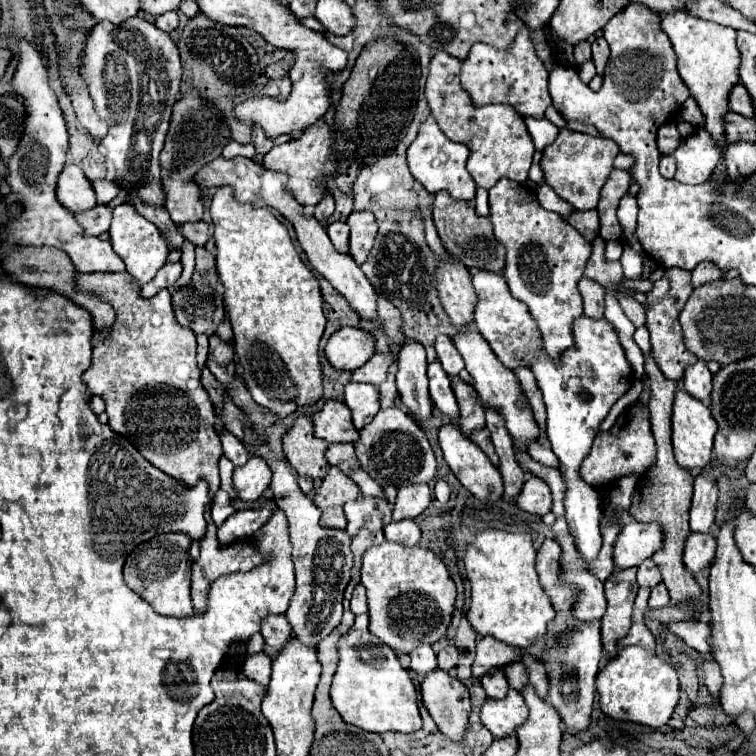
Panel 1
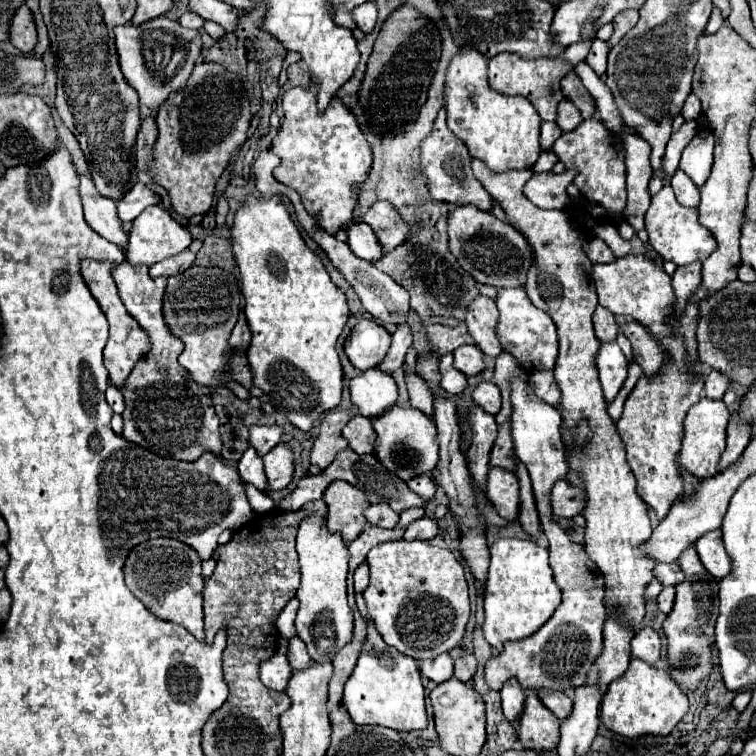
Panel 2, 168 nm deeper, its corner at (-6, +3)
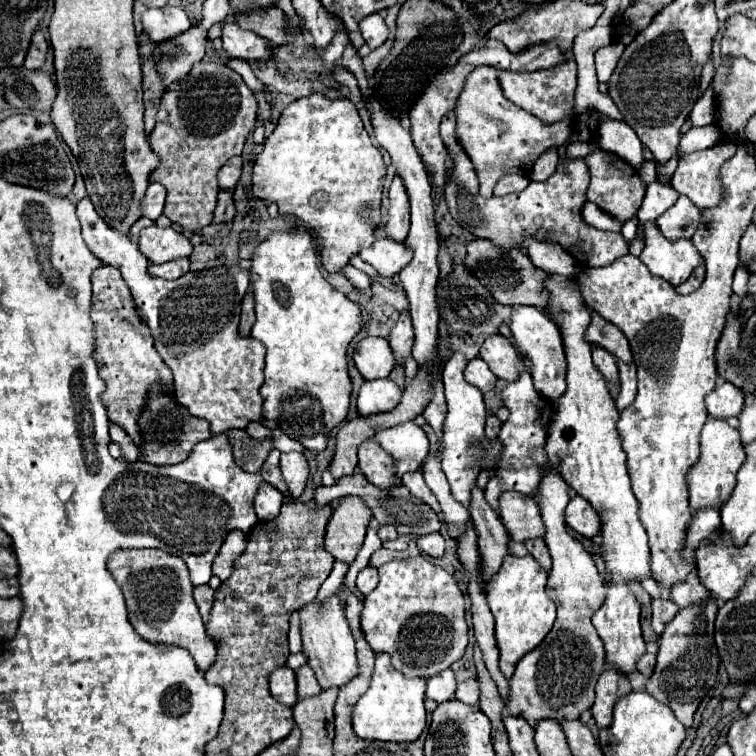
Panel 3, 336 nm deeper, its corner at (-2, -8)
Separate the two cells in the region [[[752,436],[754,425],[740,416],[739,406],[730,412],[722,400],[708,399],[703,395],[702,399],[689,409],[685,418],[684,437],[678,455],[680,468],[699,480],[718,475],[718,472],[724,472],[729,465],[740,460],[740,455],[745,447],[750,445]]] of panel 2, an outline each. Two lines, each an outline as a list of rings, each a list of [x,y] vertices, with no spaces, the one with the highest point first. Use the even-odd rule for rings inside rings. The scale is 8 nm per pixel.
[[[702,396],[689,412],[684,422],[684,437],[681,452],[678,455],[680,468],[688,471],[691,476],[699,480],[718,475],[718,462],[726,448],[726,430],[731,412],[722,400],[708,399]]]
[[[737,406],[731,412],[726,430],[726,448],[718,462],[718,472],[724,472],[729,465],[736,464],[740,460],[741,453],[748,447],[754,436],[754,425],[740,416],[740,408]]]

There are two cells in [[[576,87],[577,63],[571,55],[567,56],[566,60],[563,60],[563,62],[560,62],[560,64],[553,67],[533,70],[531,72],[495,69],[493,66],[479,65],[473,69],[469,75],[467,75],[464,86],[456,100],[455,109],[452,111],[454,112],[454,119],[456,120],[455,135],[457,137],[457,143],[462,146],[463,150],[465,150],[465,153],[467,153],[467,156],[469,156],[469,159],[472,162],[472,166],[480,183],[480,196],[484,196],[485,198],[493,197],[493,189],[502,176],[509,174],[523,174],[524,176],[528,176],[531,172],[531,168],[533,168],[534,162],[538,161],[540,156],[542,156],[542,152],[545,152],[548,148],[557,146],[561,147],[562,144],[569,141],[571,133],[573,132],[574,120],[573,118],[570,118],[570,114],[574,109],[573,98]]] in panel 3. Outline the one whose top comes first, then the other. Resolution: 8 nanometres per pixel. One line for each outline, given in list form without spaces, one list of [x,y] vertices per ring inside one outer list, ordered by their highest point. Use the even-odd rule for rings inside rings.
[[[569,55],[566,60],[553,67],[531,72],[498,69],[498,83],[502,94],[515,106],[533,114],[542,124],[554,124],[570,118],[574,109],[574,93],[577,87],[577,63]]]
[[[479,65],[467,75],[452,111],[456,120],[457,143],[469,156],[479,179],[479,194],[485,198],[493,197],[493,189],[502,176],[528,176],[542,152],[561,147],[573,132],[573,118],[542,124],[539,118],[507,100],[498,83],[498,69],[493,66]]]

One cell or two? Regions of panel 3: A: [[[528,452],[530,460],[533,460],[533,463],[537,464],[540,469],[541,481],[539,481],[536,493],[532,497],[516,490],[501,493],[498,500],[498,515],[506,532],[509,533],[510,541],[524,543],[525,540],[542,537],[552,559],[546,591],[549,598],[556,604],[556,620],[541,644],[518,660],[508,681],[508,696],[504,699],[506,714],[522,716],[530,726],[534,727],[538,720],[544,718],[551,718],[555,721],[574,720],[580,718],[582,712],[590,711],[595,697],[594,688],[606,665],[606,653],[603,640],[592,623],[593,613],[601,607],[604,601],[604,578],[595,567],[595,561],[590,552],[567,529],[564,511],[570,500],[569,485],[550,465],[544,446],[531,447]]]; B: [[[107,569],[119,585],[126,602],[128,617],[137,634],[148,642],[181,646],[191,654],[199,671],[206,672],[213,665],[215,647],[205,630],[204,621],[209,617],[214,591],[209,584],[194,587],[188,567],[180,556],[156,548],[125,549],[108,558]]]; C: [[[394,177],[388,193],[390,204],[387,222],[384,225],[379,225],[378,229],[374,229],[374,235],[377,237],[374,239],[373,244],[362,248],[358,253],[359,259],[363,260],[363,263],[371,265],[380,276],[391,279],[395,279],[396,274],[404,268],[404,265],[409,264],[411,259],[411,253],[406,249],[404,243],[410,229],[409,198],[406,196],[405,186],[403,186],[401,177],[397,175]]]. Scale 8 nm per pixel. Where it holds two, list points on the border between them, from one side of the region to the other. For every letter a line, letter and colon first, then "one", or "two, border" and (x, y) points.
A: two, border (531, 497), (534, 499), (540, 513), (543, 527), (542, 537)
B: two, border (194, 587), (192, 596), (204, 620)
C: two, border (377, 236), (385, 236), (403, 243)

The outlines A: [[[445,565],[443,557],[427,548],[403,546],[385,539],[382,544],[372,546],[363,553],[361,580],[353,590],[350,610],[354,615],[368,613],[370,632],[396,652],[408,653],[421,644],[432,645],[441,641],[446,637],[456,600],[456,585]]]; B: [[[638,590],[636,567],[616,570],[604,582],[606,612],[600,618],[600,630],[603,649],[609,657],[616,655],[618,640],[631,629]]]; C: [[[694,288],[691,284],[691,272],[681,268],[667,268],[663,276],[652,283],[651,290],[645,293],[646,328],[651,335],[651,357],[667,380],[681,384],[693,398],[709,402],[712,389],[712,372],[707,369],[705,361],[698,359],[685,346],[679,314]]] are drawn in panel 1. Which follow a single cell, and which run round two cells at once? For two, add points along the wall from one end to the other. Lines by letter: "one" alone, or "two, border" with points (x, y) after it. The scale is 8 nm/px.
A: two, border (360, 583), (364, 587), (368, 612)
B: one
C: two, border (697, 358), (684, 369), (681, 383)

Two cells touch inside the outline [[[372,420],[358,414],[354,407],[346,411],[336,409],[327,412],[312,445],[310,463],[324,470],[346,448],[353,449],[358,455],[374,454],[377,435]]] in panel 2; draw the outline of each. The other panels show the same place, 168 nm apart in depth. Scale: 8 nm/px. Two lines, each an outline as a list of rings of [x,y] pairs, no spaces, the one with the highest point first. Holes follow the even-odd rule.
[[[354,407],[346,411],[336,409],[326,413],[320,423],[320,433],[312,445],[310,463],[324,470],[331,465],[339,452],[349,448],[342,430],[355,415],[358,412]]]
[[[358,414],[352,417],[342,430],[343,438],[348,441],[349,448],[358,455],[374,454],[377,435],[372,420]]]

